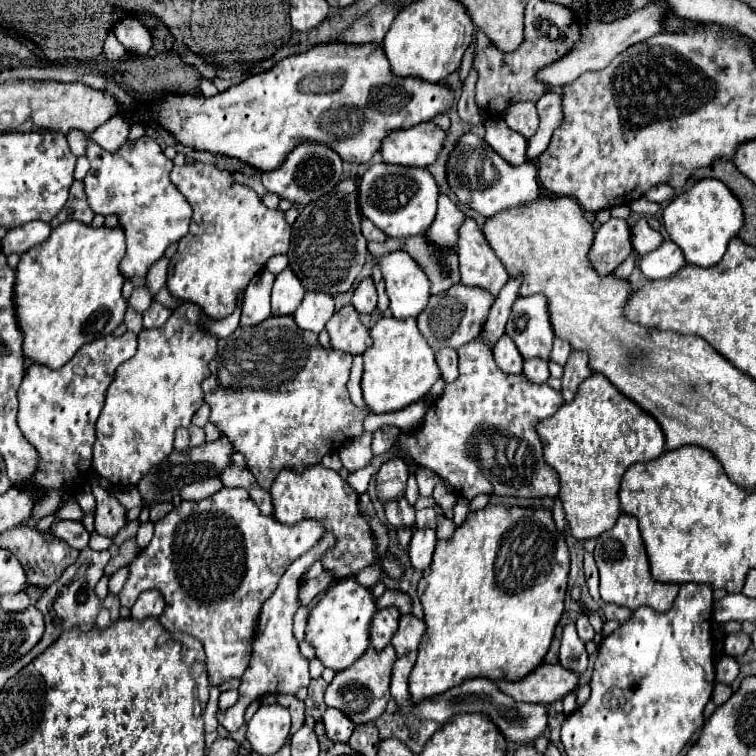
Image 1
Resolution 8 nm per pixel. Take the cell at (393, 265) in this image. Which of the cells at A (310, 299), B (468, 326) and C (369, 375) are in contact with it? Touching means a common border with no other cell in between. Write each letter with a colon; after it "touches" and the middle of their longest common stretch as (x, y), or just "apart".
A: apart
B: touches (426, 306)
C: touches (404, 319)

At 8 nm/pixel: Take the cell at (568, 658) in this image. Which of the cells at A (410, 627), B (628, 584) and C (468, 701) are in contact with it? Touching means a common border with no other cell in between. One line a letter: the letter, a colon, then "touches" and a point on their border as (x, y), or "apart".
A: apart
B: apart
C: apart

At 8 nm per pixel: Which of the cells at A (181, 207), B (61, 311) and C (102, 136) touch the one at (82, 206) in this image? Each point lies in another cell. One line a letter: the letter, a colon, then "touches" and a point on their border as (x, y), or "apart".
A: touches (87, 198)
B: touches (72, 220)
C: apart

